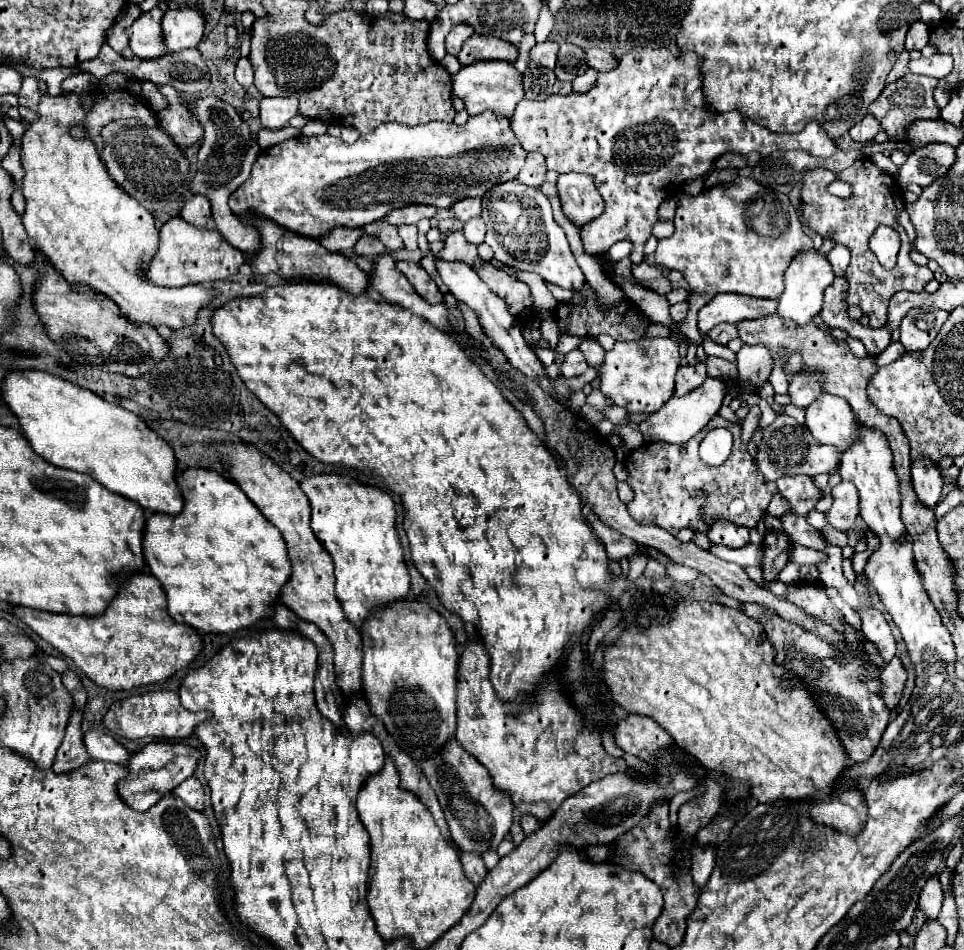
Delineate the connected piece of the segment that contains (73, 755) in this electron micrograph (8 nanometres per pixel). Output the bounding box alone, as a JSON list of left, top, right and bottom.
[52,714,90,774]

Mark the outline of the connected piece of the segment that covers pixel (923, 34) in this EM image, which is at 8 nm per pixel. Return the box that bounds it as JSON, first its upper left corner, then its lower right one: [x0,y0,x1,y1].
[906,20,930,50]

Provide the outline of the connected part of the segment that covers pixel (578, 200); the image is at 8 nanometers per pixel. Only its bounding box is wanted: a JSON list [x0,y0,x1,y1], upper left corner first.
[556,172,604,228]

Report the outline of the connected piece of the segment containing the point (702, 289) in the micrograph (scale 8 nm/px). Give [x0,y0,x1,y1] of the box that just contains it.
[654,176,812,348]

